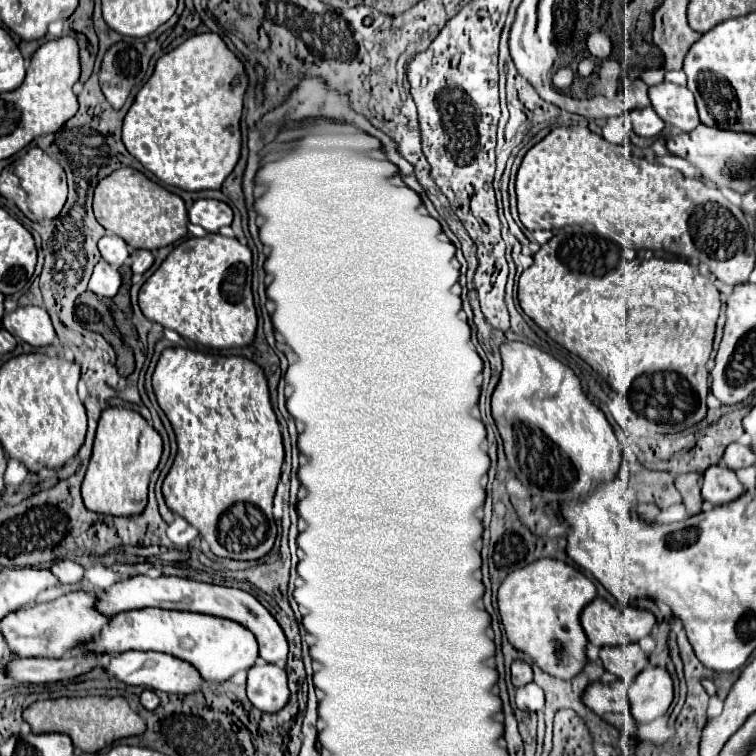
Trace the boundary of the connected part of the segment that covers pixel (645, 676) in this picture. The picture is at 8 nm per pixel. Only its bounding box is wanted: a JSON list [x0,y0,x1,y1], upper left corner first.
[629,667,673,723]

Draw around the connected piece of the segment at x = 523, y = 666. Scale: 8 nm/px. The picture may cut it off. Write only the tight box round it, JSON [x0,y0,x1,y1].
[511,661,533,689]

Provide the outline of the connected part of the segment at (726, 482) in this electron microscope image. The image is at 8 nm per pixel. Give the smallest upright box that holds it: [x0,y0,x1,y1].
[701,465,743,507]

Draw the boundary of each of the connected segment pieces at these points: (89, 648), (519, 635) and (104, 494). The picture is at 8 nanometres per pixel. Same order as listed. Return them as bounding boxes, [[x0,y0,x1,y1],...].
[[69,607,257,681],[497,559,595,681],[81,407,161,517]]

